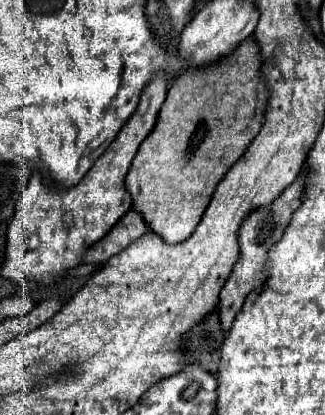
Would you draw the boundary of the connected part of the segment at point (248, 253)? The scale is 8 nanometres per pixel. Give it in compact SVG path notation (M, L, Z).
M302 170L300 176L296 178L296 182L292 186L288 186L278 200L274 200L272 206L266 206L266 208L258 208L254 210L254 214L250 214L242 228L240 228L240 258L238 262L234 264L226 284L222 286L222 292L220 292L220 322L222 322L222 330L228 332L234 318L236 318L236 312L242 308L244 304L244 298L258 288L258 284L262 284L264 280L264 266L266 266L266 258L268 258L268 250L272 248L272 244L282 236L282 232L286 230L286 224L290 222L290 216L292 212L296 212L296 208L300 206L300 198L304 194L304 178L306 178L306 172Z

